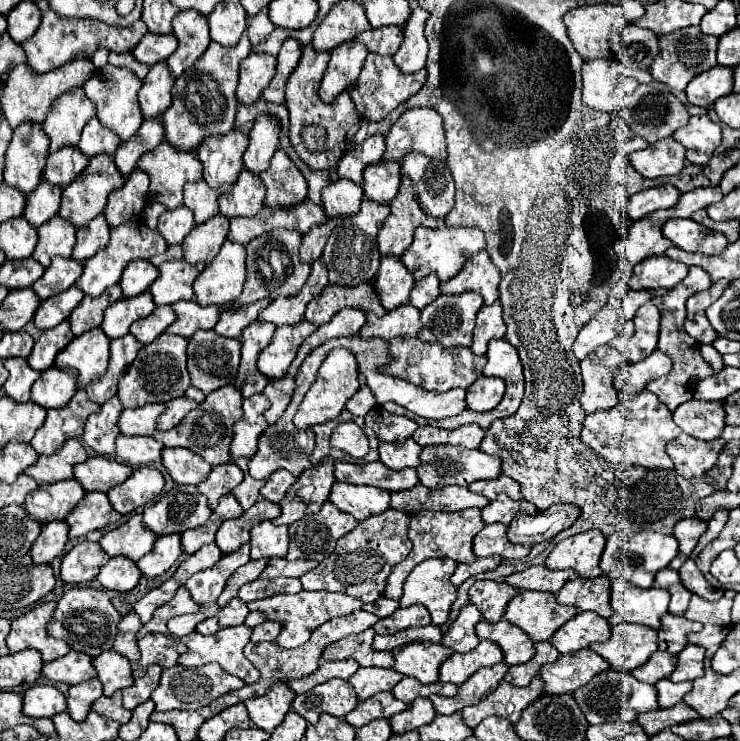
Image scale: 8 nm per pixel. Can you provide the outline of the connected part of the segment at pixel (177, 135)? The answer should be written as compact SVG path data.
M244 33L236 47L224 47L220 43L210 43L204 55L198 57L192 69L176 77L172 87L172 105L162 113L162 123L166 129L166 141L180 151L194 151L206 137L218 137L234 127L236 115L236 85L238 85L238 65L250 53L250 41Z

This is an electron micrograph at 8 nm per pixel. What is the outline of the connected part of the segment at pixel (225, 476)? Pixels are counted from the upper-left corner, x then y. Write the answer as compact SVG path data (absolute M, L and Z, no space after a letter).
M226 463L226 465L212 467L208 479L202 481L198 489L208 497L210 509L216 509L220 497L230 493L240 483L242 483L242 469L236 463Z

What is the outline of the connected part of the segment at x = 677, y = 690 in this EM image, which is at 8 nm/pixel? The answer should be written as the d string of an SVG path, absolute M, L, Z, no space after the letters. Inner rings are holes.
M664 679L664 681L658 681L656 683L656 689L658 689L658 705L660 709L668 709L668 707L674 707L682 701L682 697L692 691L692 683L684 681L684 683L672 683L670 679Z

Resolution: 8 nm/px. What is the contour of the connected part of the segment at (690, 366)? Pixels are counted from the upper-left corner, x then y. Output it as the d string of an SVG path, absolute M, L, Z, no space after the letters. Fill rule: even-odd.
M690 267L688 277L686 277L684 281L680 281L680 285L676 285L674 289L670 289L666 295L652 299L654 305L658 305L660 315L662 315L658 349L672 359L674 367L672 367L672 373L668 373L668 375L664 375L664 377L660 377L660 379L656 379L656 381L650 381L650 383L646 385L646 389L652 391L652 393L656 393L658 399L660 399L670 411L674 411L680 403L690 401L692 395L694 395L696 383L698 383L700 379L712 375L710 365L708 365L708 363L702 359L702 355L700 355L700 345L684 331L686 299L688 299L690 295L694 295L694 293L698 293L698 291L706 291L706 289L710 289L710 287L712 287L712 279L708 277L708 273L706 273L704 269L700 269L700 267Z

